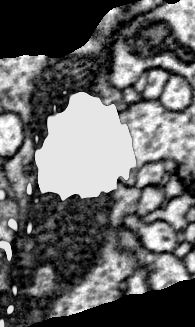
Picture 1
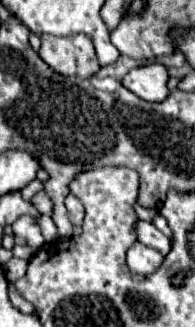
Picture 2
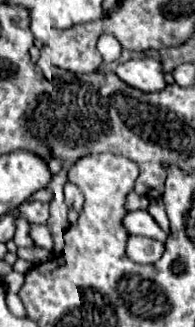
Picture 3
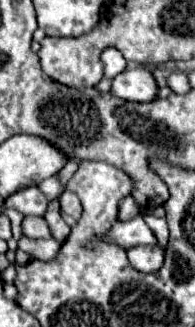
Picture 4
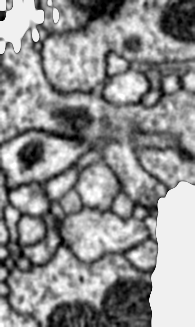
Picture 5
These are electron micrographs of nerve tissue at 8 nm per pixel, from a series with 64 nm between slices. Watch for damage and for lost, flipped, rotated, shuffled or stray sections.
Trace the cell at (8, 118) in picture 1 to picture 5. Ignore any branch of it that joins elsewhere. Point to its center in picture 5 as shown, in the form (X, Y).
(127, 89)

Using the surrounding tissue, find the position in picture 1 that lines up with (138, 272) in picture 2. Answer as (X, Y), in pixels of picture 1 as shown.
(191, 95)

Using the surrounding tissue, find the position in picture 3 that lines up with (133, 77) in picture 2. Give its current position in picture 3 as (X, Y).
(132, 67)

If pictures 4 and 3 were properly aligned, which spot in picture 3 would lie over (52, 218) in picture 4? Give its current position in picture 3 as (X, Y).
(53, 228)

